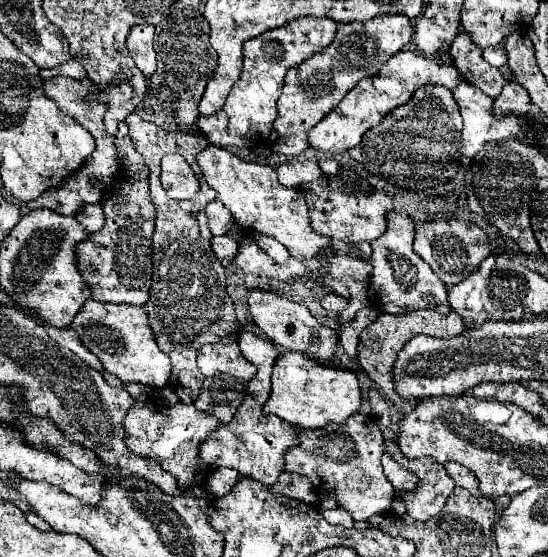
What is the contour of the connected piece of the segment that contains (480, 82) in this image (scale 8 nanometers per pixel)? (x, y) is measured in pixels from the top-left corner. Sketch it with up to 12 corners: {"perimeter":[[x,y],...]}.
{"perimeter":[[461,32],[451,58],[461,78],[497,98],[505,86],[499,68]]}

